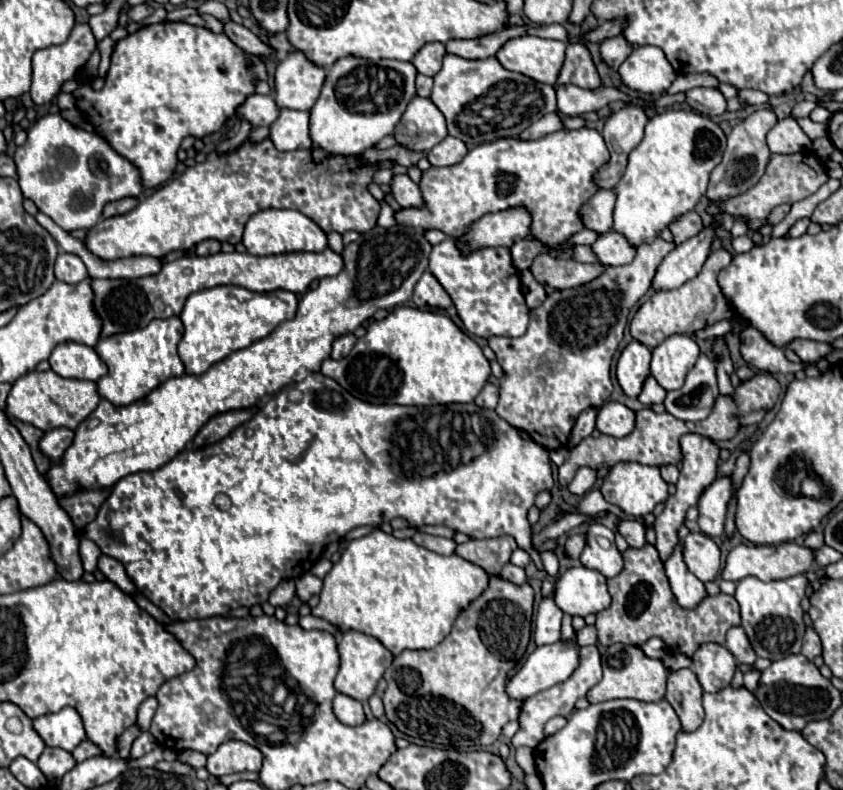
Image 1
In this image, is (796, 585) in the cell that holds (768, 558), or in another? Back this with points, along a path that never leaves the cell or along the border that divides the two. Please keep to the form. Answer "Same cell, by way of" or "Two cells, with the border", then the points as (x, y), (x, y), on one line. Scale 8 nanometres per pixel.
Two cells, with the border (736, 583), (749, 576), (770, 582), (791, 578), (791, 576), (798, 576), (799, 574), (806, 574)

